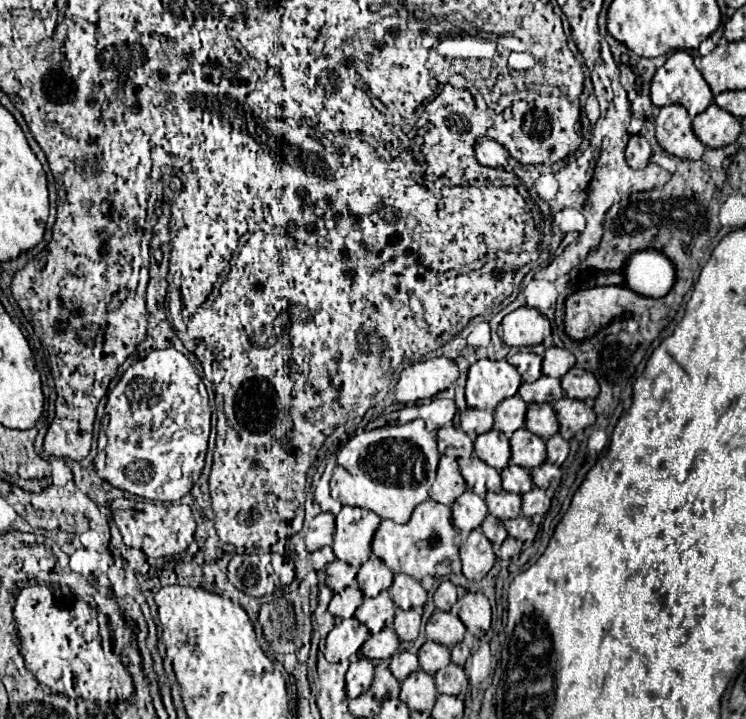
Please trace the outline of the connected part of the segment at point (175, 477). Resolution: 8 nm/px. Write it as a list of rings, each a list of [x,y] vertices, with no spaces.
[[[176,349],[148,353],[142,361],[126,369],[118,385],[108,393],[106,415],[98,435],[96,473],[112,487],[152,501],[178,501],[190,493],[205,464],[211,431],[208,393],[194,365]]]

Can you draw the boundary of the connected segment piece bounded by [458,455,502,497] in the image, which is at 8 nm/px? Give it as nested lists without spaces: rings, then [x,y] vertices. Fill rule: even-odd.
[[[472,455],[470,459],[458,459],[458,463],[460,463],[460,473],[466,479],[466,485],[480,497],[484,497],[488,491],[502,491],[500,475],[496,473],[496,469],[488,467],[476,455]]]

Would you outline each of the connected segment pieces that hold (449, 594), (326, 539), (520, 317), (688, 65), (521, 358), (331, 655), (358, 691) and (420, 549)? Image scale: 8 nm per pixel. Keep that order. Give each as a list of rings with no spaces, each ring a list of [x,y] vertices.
[[[444,579],[438,585],[438,589],[434,593],[434,603],[440,611],[450,611],[450,607],[456,603],[456,587],[448,579]]]
[[[320,513],[312,519],[308,525],[308,535],[306,535],[306,547],[308,551],[318,551],[322,547],[332,545],[332,535],[336,533],[336,523],[332,513]]]
[[[520,307],[502,319],[502,341],[508,347],[534,347],[548,335],[548,317],[532,307]]]
[[[674,51],[668,61],[656,71],[654,79],[652,79],[652,89],[650,89],[650,97],[652,103],[656,107],[664,107],[664,105],[682,105],[688,109],[690,117],[696,117],[698,113],[702,113],[710,103],[712,103],[712,91],[708,87],[708,83],[704,81],[702,73],[696,69],[694,59],[686,53],[686,51]]]
[[[522,349],[516,355],[508,357],[508,363],[512,363],[518,369],[524,381],[536,381],[542,377],[542,357],[528,349]]]
[[[356,617],[342,619],[342,621],[336,623],[336,627],[328,633],[324,657],[326,657],[330,663],[346,661],[352,653],[356,653],[356,651],[362,647],[362,643],[364,643],[368,637],[370,637],[368,627],[364,627]]]
[[[360,657],[358,661],[350,663],[348,673],[346,673],[346,691],[348,691],[350,699],[354,699],[370,689],[372,673],[374,673],[374,665],[366,657]]]
[[[432,499],[420,503],[410,521],[404,525],[382,521],[374,539],[372,553],[380,557],[394,573],[406,573],[414,579],[422,579],[426,575],[446,577],[451,573],[451,563],[459,559],[460,541],[456,539],[456,529],[452,525],[452,511],[448,505],[436,503]]]

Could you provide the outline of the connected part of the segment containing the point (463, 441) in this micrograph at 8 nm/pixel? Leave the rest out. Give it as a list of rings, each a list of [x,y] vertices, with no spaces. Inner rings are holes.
[[[454,425],[442,427],[436,433],[438,439],[438,449],[442,455],[454,455],[454,457],[470,457],[474,451],[474,443],[470,441],[470,437]]]

